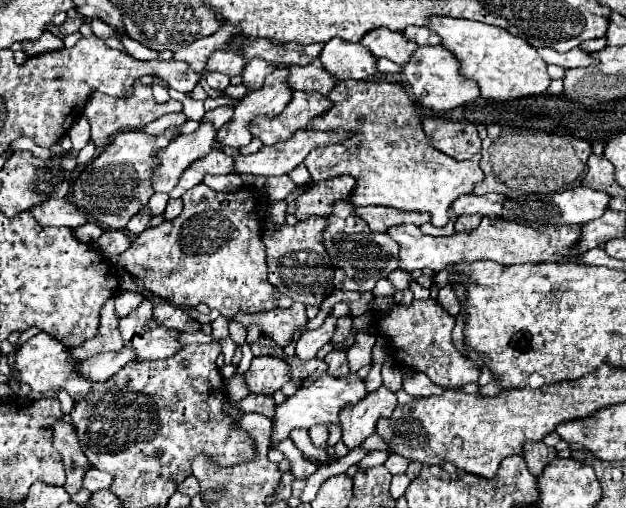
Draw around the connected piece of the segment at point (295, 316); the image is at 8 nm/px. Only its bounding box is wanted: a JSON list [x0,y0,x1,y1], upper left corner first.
[234,303,308,347]

